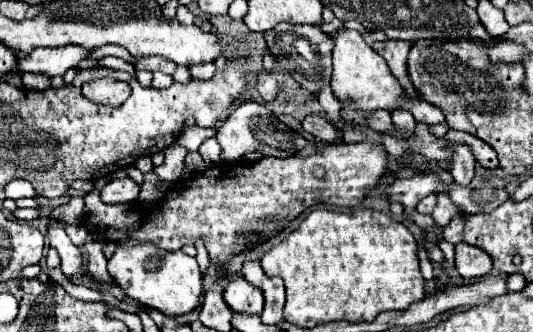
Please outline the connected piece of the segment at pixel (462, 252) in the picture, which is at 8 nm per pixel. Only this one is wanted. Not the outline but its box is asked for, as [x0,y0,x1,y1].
[455,244,493,278]

